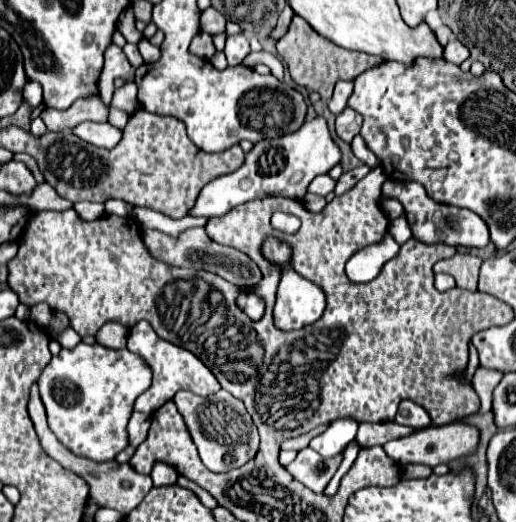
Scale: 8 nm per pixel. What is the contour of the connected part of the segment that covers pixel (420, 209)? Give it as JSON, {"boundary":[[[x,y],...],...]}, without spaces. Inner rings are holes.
{"boundary":[[[388,180],[388,182],[384,182],[382,188],[384,188],[384,192],[388,192],[388,198],[396,198],[398,202],[402,202],[408,224],[410,224],[412,234],[414,234],[416,240],[426,242],[426,244],[442,242],[442,244],[450,244],[450,246],[460,244],[460,246],[476,246],[476,248],[482,248],[482,246],[486,246],[490,242],[488,226],[478,214],[474,214],[474,212],[470,212],[466,208],[456,208],[456,206],[446,206],[446,204],[434,202],[426,194],[422,184]]]}

